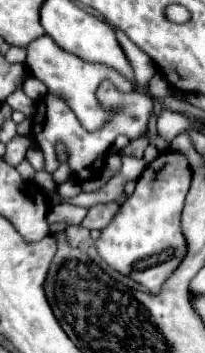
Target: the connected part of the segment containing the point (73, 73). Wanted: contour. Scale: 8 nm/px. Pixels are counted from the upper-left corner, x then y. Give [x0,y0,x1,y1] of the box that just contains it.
[25,35,133,131]

